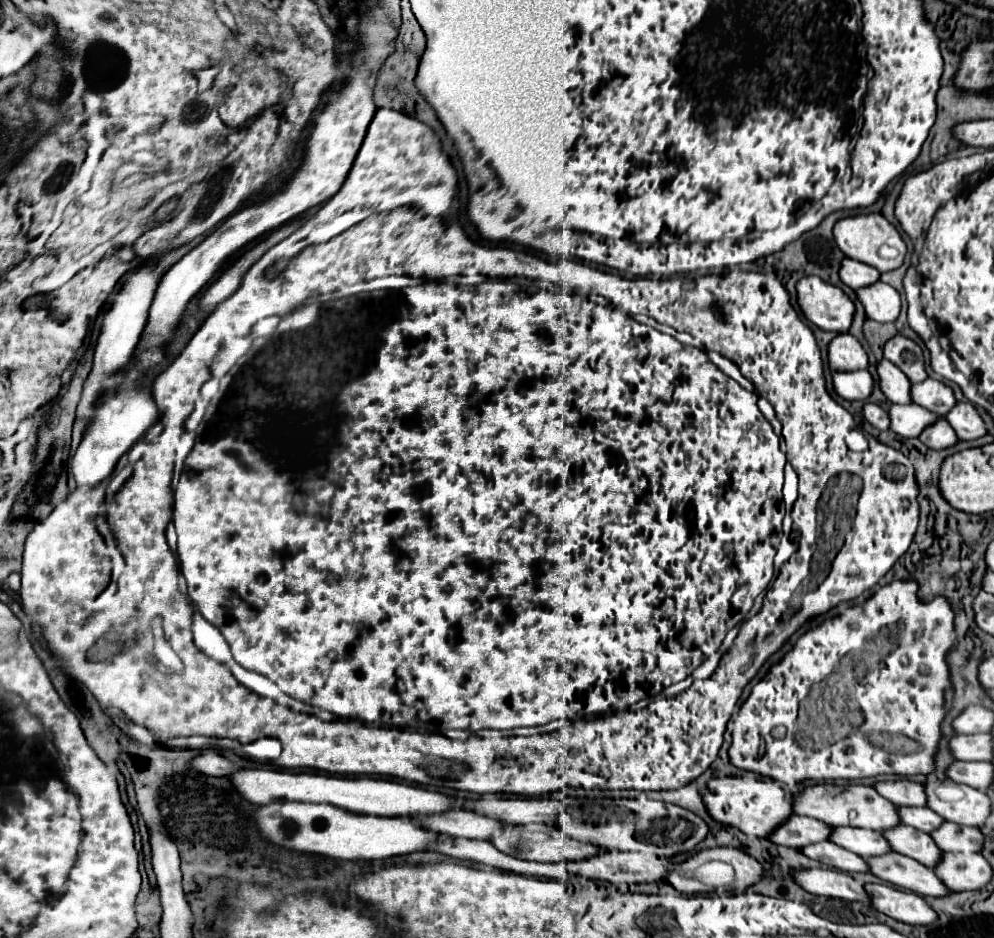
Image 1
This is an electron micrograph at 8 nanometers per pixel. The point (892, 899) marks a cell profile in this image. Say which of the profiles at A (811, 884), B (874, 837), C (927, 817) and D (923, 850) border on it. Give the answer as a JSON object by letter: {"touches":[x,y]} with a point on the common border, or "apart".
{"A":{"touches":[867,894]},"B":"apart","C":"apart","D":"apart"}

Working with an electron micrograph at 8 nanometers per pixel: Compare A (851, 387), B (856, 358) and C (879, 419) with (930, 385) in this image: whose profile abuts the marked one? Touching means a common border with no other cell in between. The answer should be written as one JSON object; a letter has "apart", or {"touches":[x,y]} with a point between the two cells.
{"A":"apart","B":"apart","C":"apart"}

